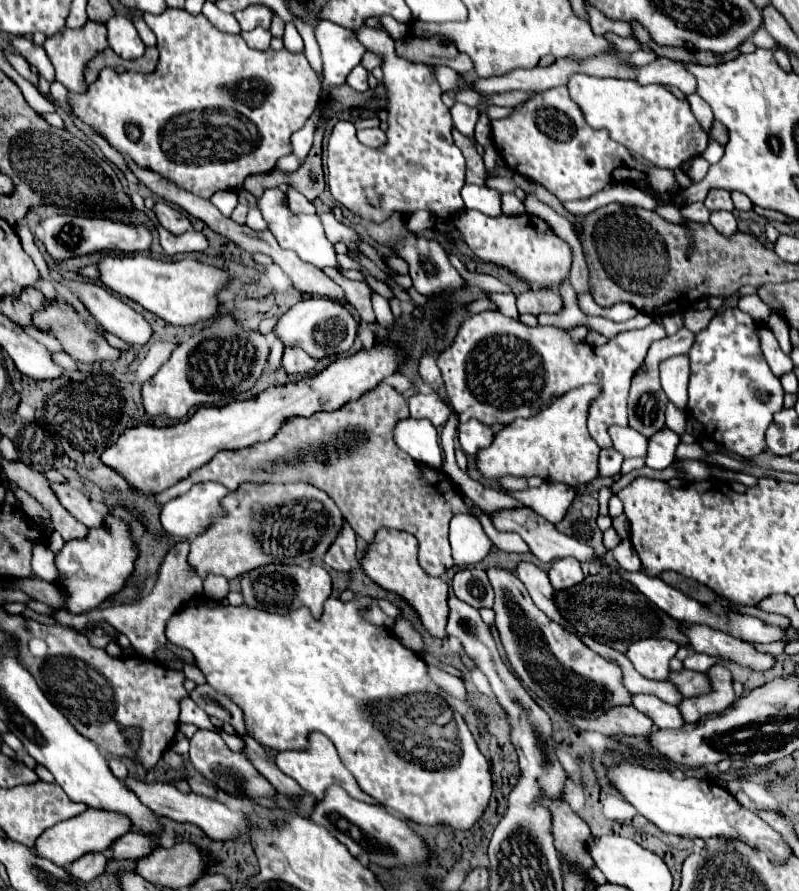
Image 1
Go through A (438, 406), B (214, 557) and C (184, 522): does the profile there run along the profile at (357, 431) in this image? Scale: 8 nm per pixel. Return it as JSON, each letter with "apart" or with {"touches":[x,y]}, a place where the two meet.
{"A":{"touches":[408,408]},"B":{"touches":[327,494]},"C":{"touches":[199,483]}}

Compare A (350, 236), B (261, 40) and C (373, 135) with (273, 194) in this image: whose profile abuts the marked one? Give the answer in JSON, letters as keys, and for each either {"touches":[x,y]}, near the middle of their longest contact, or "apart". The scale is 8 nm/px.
{"A":{"touches":[324,230]},"B":"apart","C":"apart"}

